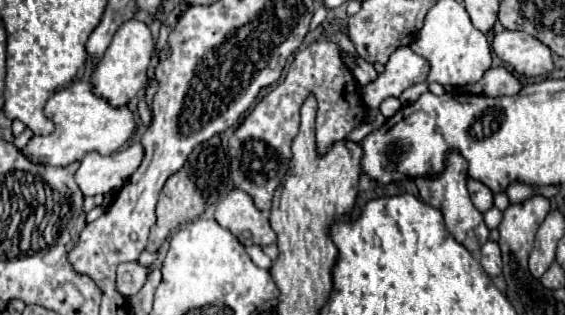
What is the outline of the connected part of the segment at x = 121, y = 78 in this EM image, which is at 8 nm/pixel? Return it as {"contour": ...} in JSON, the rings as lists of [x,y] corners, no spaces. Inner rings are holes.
{"contour":[[[137,19],[127,21],[121,25],[121,29],[115,33],[111,45],[107,47],[105,55],[95,63],[93,73],[91,73],[91,85],[93,93],[107,101],[111,107],[125,107],[129,101],[145,87],[147,83],[147,65],[153,53],[155,41],[149,31],[149,27]]]}

